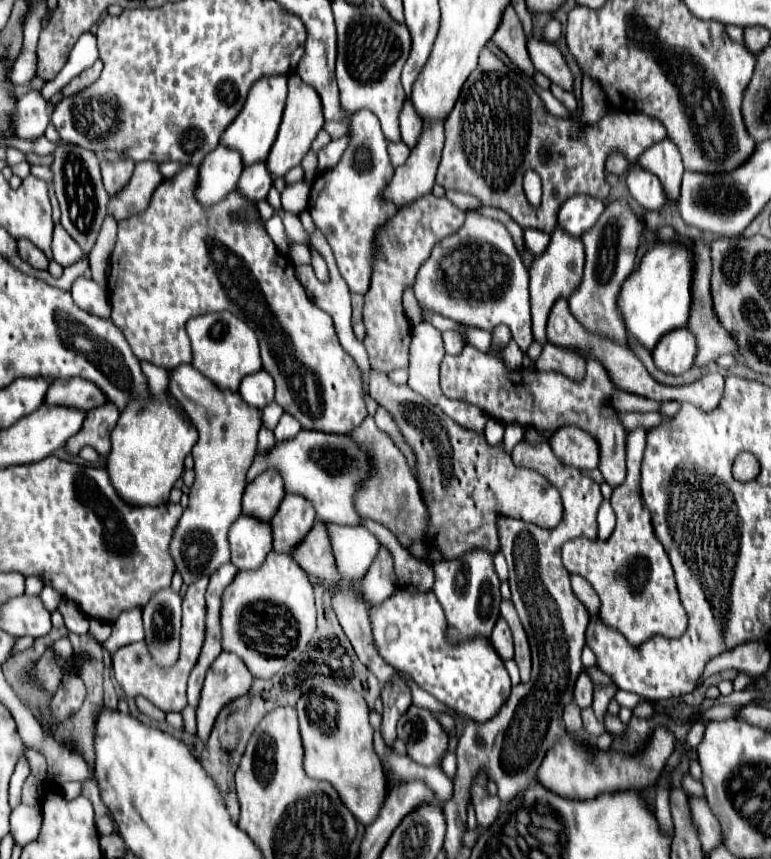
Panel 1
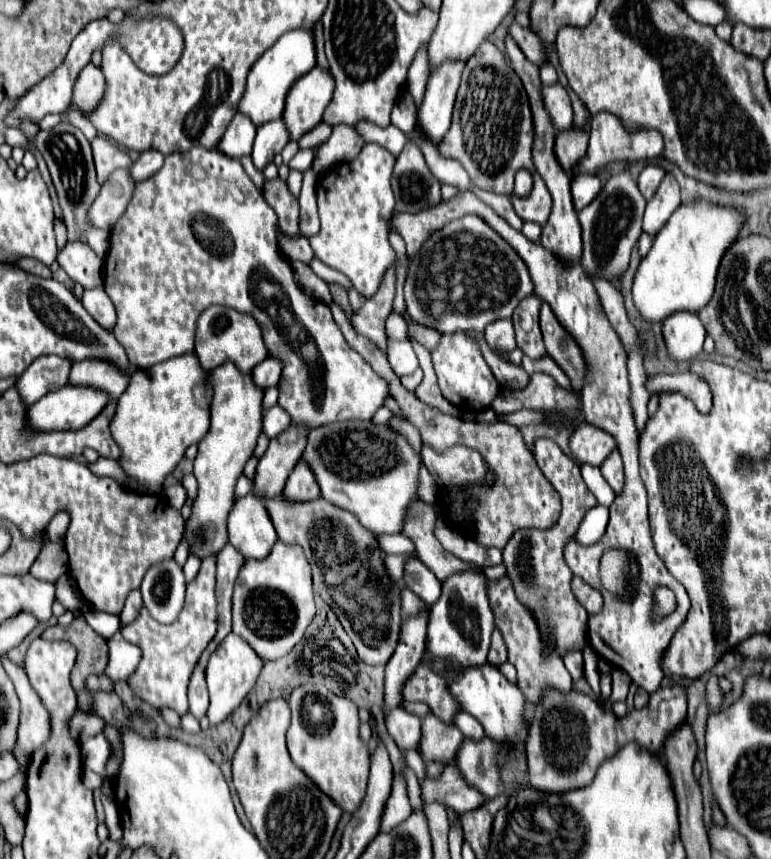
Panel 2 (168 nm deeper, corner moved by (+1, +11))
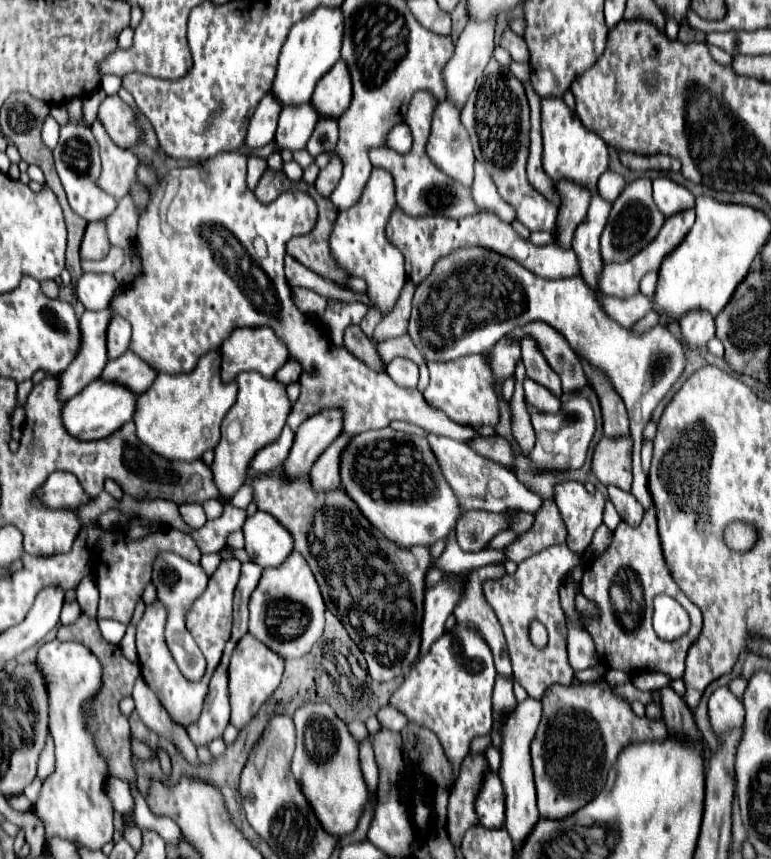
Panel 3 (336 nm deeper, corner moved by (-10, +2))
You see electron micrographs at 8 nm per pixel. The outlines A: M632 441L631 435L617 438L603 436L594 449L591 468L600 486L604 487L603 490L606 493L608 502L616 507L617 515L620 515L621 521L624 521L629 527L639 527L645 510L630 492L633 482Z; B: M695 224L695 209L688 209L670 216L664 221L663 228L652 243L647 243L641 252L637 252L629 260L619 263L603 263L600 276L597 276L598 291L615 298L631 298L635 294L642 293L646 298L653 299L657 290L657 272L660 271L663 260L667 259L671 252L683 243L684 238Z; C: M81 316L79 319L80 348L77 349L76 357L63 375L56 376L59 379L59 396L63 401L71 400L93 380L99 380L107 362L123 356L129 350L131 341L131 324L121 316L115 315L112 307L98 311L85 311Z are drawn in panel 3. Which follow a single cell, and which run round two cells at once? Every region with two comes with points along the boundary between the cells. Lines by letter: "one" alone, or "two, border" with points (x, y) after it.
A: two, border (604, 487), (608, 484), (613, 484), (629, 491)
B: two, border (656, 273), (649, 272), (641, 279), (638, 285), (639, 292)
C: two, border (114, 314), (106, 330), (106, 352), (109, 359)

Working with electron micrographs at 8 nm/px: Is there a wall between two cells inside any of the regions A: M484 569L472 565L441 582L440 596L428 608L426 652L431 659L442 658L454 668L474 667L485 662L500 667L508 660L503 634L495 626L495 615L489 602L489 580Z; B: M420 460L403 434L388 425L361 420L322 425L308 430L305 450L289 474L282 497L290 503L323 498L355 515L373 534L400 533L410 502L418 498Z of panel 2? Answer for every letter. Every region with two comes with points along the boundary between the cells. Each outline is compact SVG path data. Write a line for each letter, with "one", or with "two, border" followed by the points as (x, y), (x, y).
A: two, border (496, 628), (491, 633), (487, 661)
B: two, border (300, 462), (303, 461), (309, 467), (317, 483), (320, 497)

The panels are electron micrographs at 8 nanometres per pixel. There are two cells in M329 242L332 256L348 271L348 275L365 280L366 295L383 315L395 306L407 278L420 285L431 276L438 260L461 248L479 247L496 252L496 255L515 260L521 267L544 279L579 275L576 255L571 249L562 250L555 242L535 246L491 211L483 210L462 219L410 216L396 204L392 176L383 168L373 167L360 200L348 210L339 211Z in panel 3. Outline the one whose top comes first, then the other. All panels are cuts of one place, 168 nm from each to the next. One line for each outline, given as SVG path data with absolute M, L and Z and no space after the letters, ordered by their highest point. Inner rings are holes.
M373 167L360 200L348 210L339 211L329 241L334 259L348 271L349 276L365 280L366 295L383 315L395 306L407 280L404 256L389 244L385 236L385 224L396 205L392 176L383 168Z
M396 205L388 223L385 224L385 236L389 244L400 250L405 259L407 278L415 285L420 285L431 276L432 269L438 260L451 255L461 248L479 247L496 252L526 270L544 279L559 279L578 276L578 263L571 249L562 250L555 242L546 246L535 246L531 240L521 238L516 230L503 222L496 213L485 211L462 219L451 219L444 216L410 216Z

